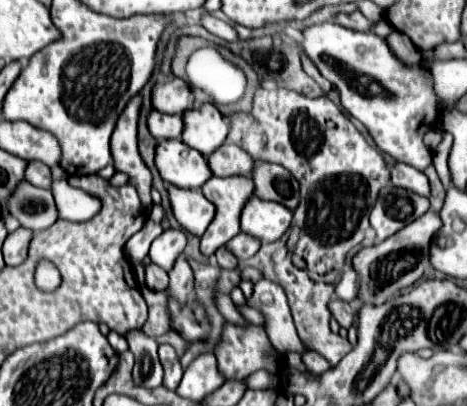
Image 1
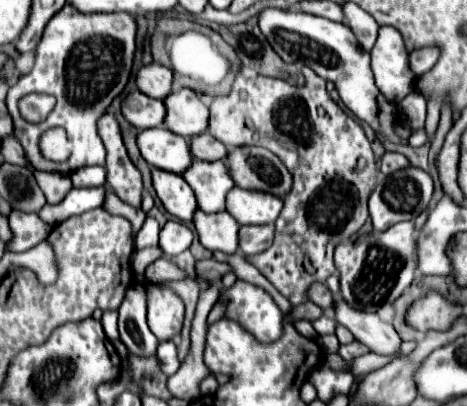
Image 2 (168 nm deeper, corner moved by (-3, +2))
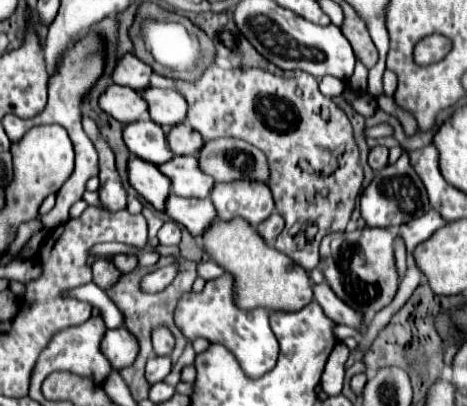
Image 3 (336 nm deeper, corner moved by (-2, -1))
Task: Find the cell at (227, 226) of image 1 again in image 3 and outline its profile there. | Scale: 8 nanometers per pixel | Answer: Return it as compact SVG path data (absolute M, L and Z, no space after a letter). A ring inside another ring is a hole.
M195 155L175 157L159 169L171 179L173 193L179 197L207 199L211 187L215 185L215 179L211 179L211 175L199 171L199 159Z

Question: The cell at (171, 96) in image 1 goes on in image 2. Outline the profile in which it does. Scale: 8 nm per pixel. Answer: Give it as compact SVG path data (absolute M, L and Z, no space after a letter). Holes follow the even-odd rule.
M156 62L142 66L136 72L136 86L140 92L148 94L150 98L164 100L164 96L172 92L172 70Z

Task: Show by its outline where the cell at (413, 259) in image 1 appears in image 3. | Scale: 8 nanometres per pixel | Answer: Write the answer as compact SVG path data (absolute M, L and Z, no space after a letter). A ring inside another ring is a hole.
M357 229L353 233L333 233L321 241L321 261L325 263L325 279L335 295L349 307L373 317L387 307L399 289L399 273L393 257L393 229Z

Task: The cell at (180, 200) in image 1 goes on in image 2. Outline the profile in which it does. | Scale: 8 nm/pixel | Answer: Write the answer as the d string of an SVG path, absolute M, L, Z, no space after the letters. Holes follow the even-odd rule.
M152 168L152 184L154 184L156 196L172 216L184 222L192 220L192 214L198 208L198 204L196 204L196 198L192 196L192 188L188 188L182 176Z

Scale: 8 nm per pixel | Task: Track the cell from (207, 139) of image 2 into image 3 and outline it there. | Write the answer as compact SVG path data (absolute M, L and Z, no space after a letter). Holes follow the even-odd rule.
M187 123L175 125L167 135L167 143L177 155L197 155L203 149L203 137Z

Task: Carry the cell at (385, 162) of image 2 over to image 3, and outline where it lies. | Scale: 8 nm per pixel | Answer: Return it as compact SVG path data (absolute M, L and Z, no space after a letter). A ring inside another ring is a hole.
M375 147L369 153L369 165L373 171L381 171L383 167L389 165L389 151L387 147Z

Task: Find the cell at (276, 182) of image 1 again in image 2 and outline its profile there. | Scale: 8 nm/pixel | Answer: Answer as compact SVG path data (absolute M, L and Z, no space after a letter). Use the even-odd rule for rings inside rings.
M238 146L228 152L224 164L238 188L262 190L284 198L292 186L288 168L284 168L276 154L260 146Z

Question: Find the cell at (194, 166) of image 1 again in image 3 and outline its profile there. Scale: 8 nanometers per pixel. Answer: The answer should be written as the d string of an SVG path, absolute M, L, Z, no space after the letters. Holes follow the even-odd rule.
M135 121L125 125L123 139L135 157L153 165L163 165L175 157L167 147L165 131L153 121Z

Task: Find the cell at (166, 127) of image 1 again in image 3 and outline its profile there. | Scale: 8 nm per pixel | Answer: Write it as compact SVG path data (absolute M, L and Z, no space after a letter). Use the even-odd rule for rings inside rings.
M111 85L99 99L99 105L105 113L121 123L135 123L139 119L149 119L147 101L141 97L139 91L131 87Z

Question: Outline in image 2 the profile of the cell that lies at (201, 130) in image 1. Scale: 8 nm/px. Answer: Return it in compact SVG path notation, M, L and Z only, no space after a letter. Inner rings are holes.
M190 88L172 90L164 98L164 106L166 106L164 124L174 134L180 134L186 140L190 140L192 136L198 136L200 132L206 130L208 106L198 100L194 90Z

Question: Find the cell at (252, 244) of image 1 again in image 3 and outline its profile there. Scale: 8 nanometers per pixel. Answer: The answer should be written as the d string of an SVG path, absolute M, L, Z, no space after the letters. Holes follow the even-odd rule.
M273 213L269 219L257 225L257 233L265 239L267 245L273 245L281 231L283 231L283 217L279 213Z

